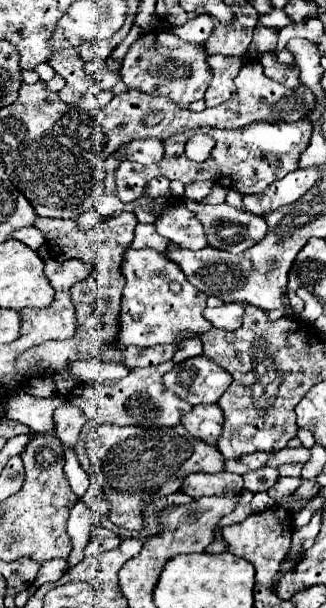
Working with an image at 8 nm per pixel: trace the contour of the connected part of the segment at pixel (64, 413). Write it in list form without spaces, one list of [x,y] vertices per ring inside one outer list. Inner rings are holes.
[[[65,402],[61,408],[55,410],[53,418],[55,418],[55,426],[57,426],[57,436],[67,446],[73,448],[83,424],[85,424],[85,416],[77,408],[73,408],[69,402]]]

